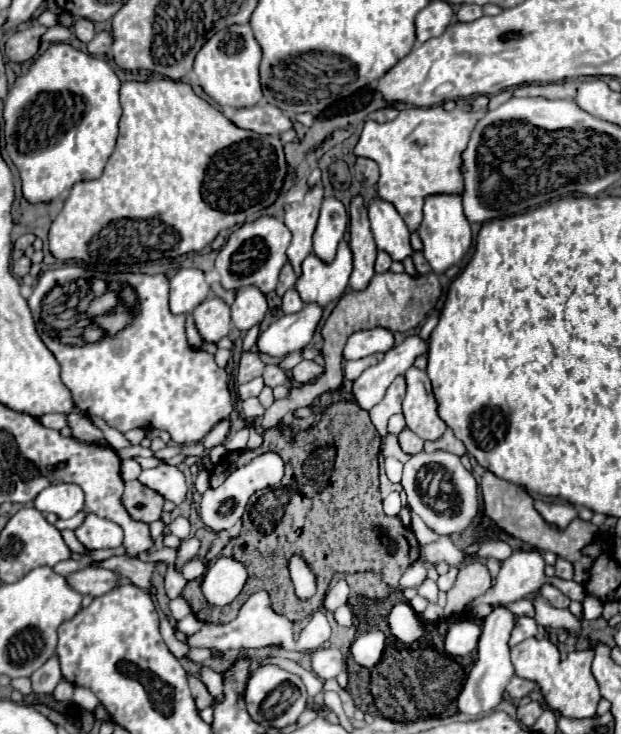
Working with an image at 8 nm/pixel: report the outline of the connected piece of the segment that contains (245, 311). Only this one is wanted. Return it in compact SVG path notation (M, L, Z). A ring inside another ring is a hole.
M246 285L236 291L236 301L232 303L232 323L240 331L248 331L250 327L262 323L266 313L268 301L258 287Z

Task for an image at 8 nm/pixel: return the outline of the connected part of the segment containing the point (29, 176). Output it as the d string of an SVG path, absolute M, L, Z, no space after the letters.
M54 43L32 61L24 75L16 77L4 101L4 149L20 173L22 193L28 203L50 203L72 185L102 175L118 137L118 119L122 115L118 89L120 79L106 59L82 53L68 43Z

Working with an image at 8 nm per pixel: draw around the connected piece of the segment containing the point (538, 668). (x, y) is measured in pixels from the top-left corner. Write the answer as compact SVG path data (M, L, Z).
M522 641L510 649L512 653L512 665L514 673L522 679L532 679L538 683L540 691L544 693L546 707L558 711L564 717L594 717L596 715L596 705L600 701L600 689L598 683L590 671L592 663L592 651L576 653L576 675L562 675L562 661L560 653L554 643L550 641Z

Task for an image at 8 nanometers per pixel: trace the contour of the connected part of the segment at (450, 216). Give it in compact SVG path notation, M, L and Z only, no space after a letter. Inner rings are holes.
M446 193L428 195L424 201L424 219L420 223L418 233L424 243L422 249L424 257L428 259L428 263L436 273L444 273L450 265L458 263L472 245L472 231L468 219L464 217L460 195L446 195Z

